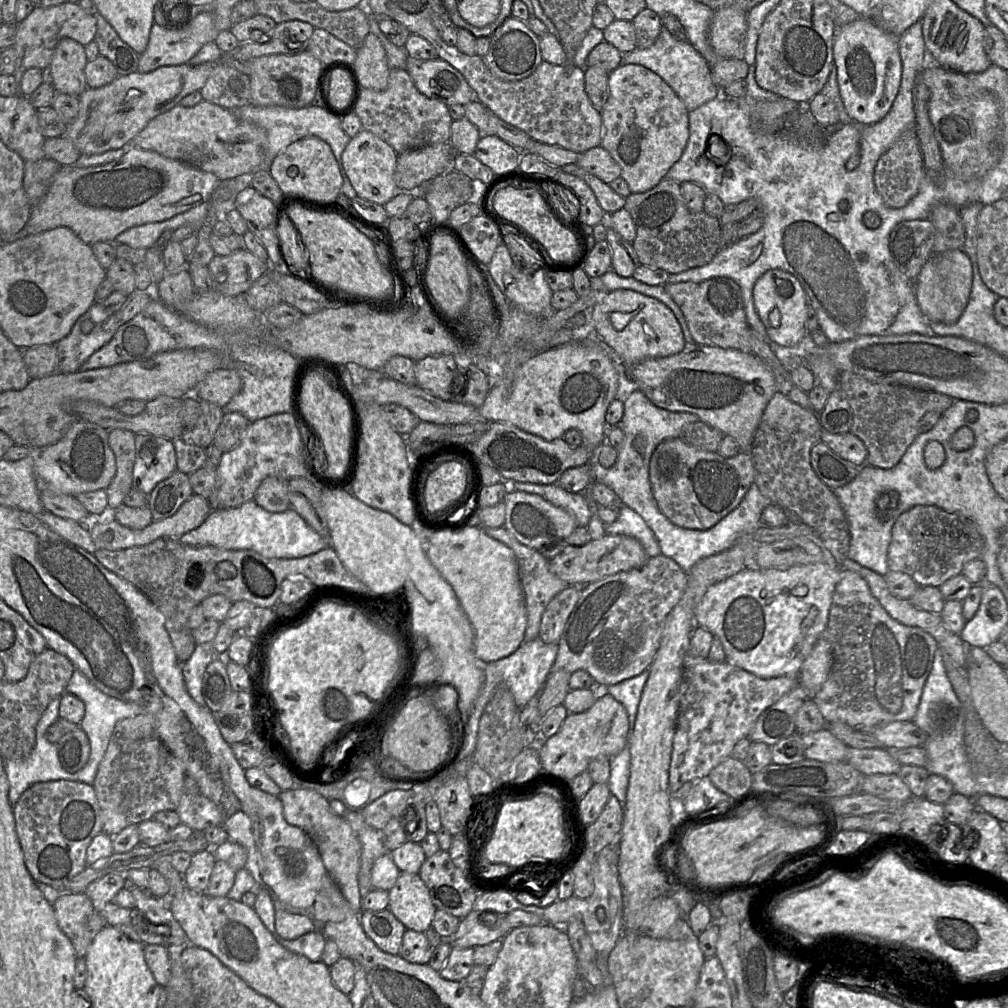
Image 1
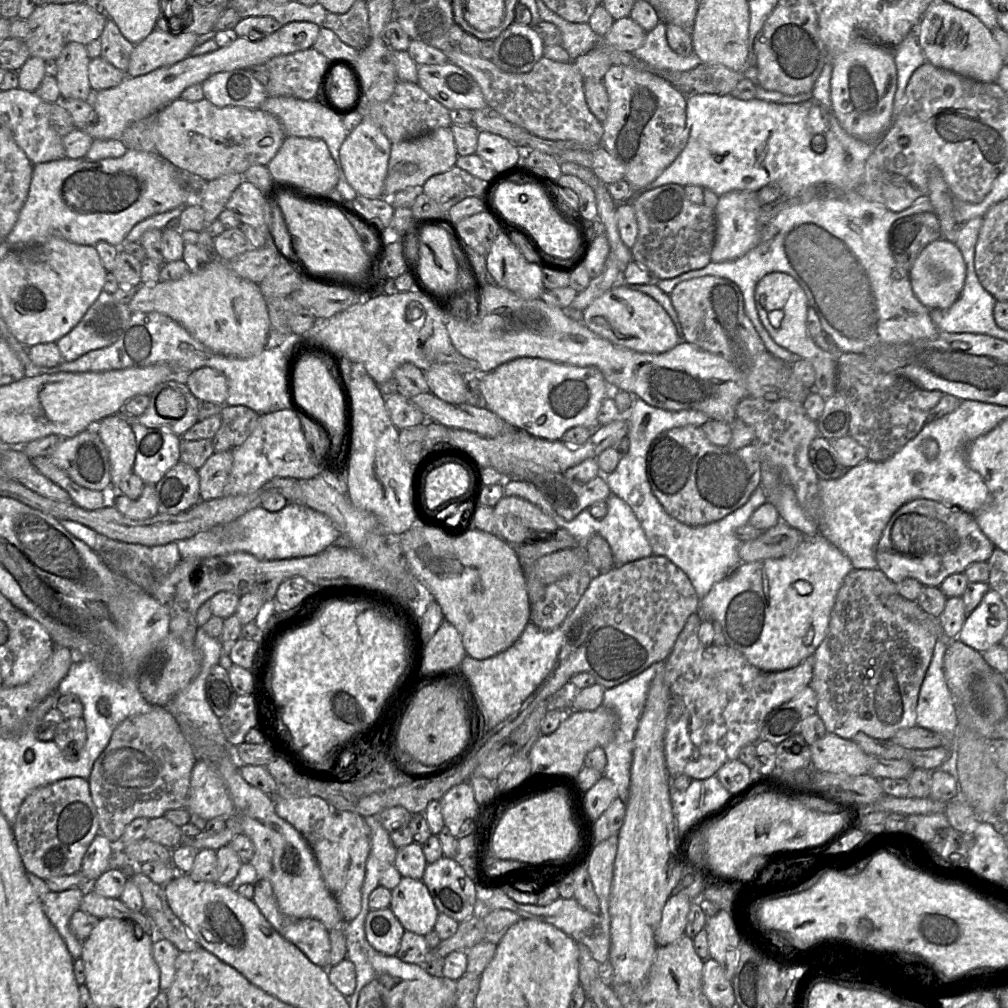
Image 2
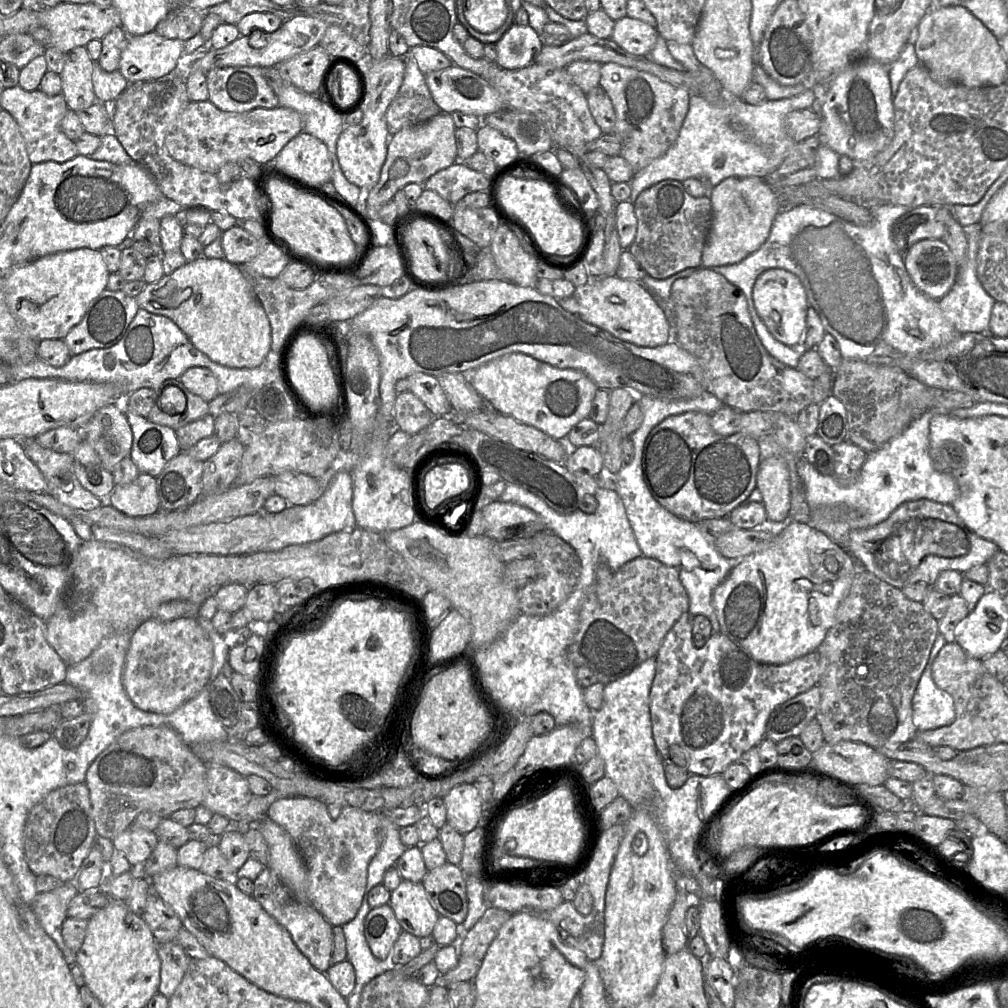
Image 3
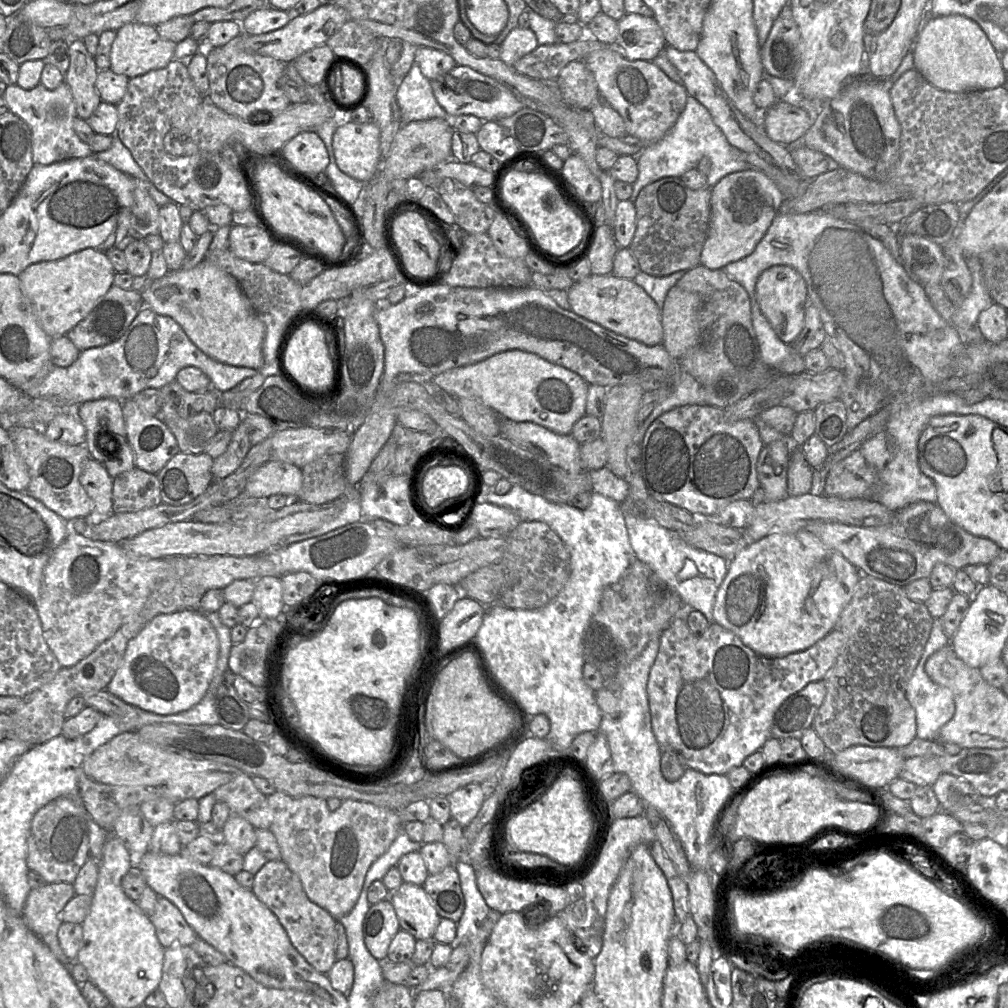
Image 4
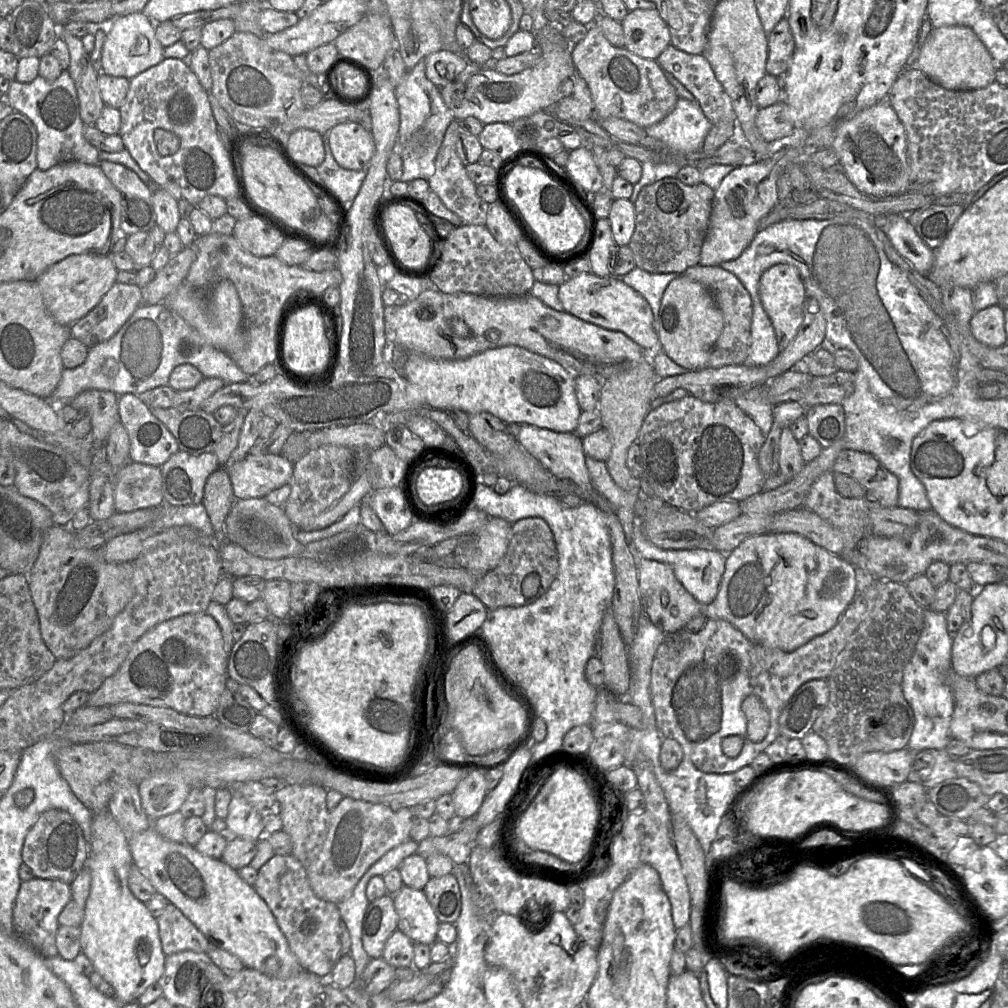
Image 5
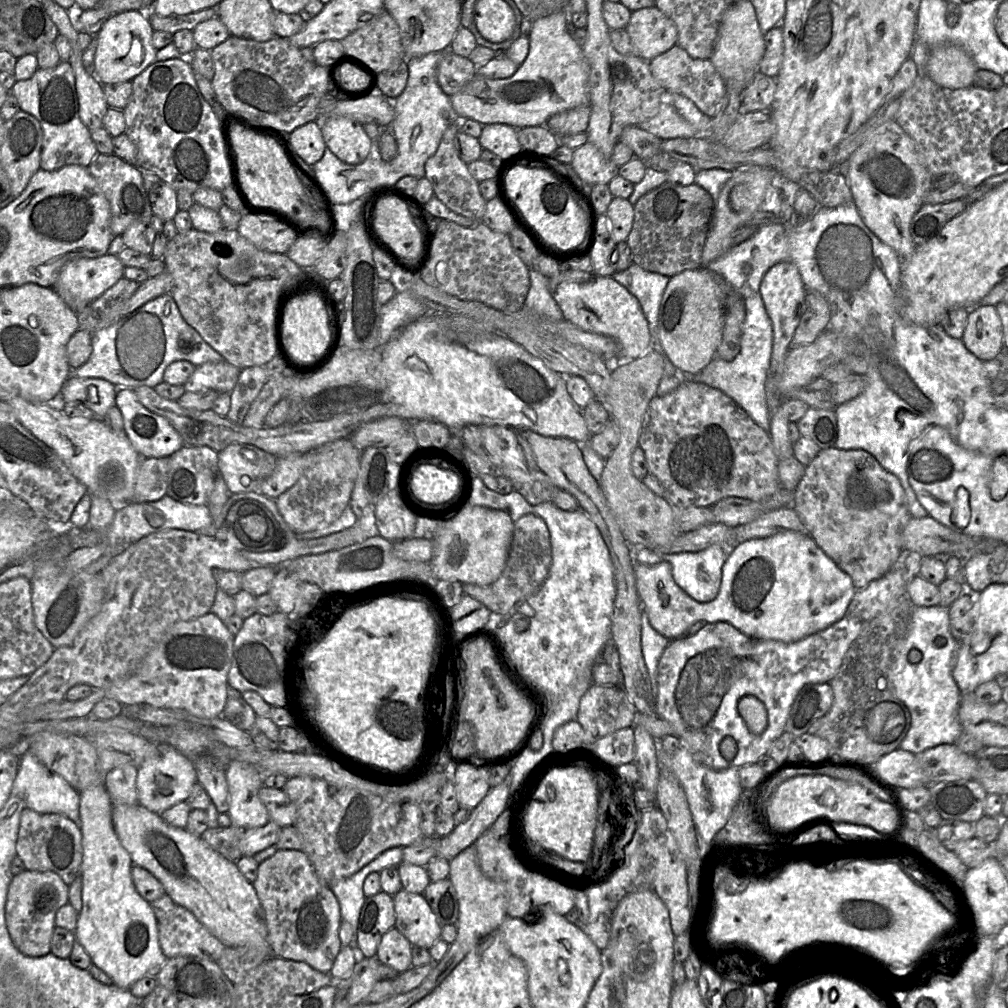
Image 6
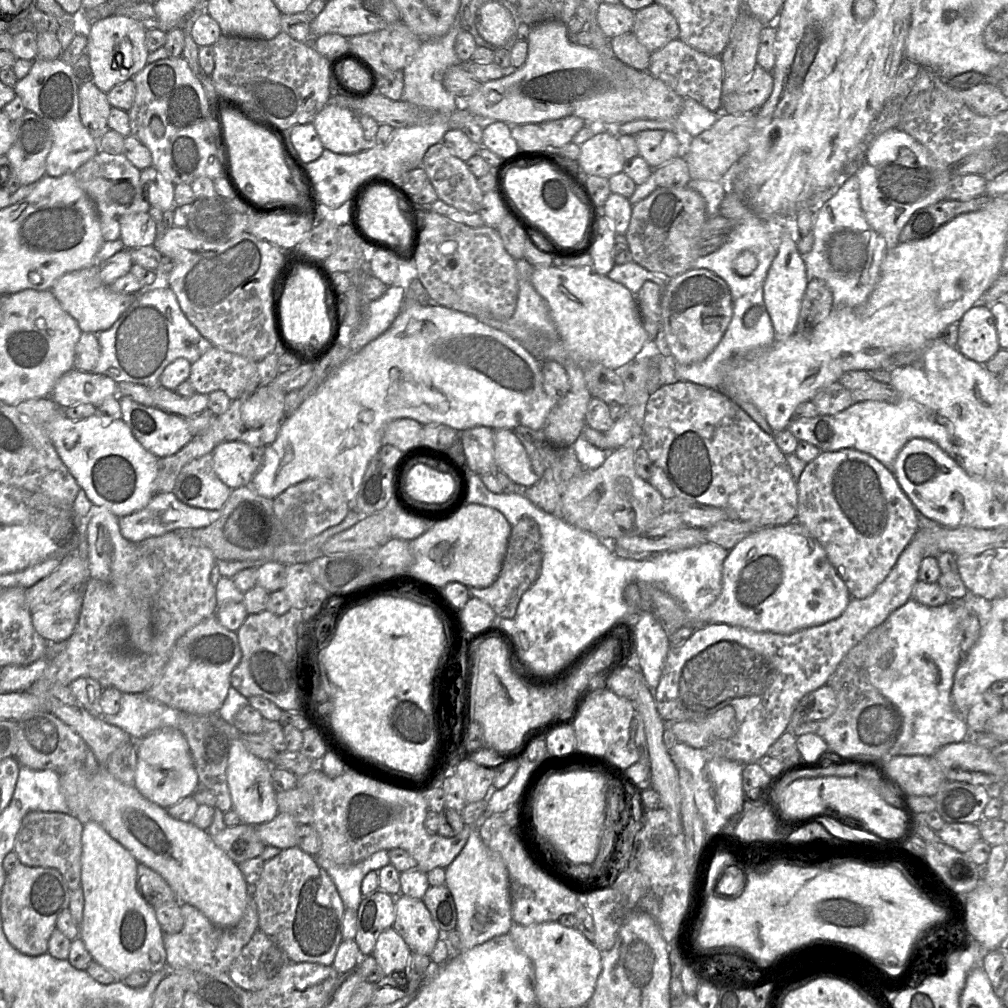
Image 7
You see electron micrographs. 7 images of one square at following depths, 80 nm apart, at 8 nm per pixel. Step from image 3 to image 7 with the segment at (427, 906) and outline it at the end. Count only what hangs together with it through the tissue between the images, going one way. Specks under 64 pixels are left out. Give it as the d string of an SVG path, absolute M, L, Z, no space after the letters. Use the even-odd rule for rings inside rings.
M403 894L395 897L395 921L392 928L402 937L411 952L430 956L441 931L434 924L422 899Z

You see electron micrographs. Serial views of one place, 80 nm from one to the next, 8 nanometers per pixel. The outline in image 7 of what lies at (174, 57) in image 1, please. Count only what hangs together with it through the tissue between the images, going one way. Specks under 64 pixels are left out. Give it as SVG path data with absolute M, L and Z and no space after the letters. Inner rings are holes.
M120 14L86 23L86 53L92 70L92 82L101 91L107 94L116 85L132 79L147 65L146 30L137 20Z

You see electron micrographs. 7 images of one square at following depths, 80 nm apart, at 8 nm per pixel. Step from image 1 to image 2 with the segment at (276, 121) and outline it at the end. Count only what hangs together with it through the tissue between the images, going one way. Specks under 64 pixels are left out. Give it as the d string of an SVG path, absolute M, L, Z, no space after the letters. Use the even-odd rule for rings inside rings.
M268 97L260 106L280 122L286 136L297 136L323 140L335 161L337 166L339 180L335 189L343 196L344 199L352 201L358 195L357 192L347 182L344 170L341 165L339 150L347 137L348 132L343 125L343 118L329 110L324 104L314 100L301 100L293 97Z

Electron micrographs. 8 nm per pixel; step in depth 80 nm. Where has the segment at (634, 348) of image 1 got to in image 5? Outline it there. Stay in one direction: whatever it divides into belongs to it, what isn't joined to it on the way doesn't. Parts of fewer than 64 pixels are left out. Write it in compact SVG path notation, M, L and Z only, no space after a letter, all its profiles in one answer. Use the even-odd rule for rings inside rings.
M592 272L581 273L566 278L558 287L558 298L565 312L602 328L622 332L647 353L652 353L659 347L659 336L654 329L649 303L620 279L614 276L599 277Z

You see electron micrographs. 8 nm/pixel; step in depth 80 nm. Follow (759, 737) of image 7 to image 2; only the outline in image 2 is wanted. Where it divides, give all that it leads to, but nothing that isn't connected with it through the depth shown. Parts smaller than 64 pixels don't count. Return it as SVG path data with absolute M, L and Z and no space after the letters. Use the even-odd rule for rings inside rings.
M697 613L689 616L670 654L664 661L665 679L670 691L664 752L671 778L687 775L692 780L703 780L716 775L724 764L738 759L739 752L744 746L759 741L766 716L774 708L788 702L809 686L813 677L813 655L812 658L807 658L796 667L767 672L751 665L739 651L727 644L704 646L698 639L701 621Z

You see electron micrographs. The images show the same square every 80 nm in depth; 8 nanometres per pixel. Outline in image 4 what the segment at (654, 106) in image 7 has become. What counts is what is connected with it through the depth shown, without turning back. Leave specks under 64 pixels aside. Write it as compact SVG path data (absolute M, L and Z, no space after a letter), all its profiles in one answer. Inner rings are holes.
M455 66L449 72L430 80L433 94L448 118L474 115L483 121L498 121L524 107L524 103L507 87L467 66Z

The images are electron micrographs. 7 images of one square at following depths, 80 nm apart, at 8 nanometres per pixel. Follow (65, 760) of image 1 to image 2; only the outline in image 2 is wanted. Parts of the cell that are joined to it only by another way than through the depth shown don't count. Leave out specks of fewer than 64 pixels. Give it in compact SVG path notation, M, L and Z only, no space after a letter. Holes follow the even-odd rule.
M65 719L55 728L54 742L63 757L68 761L77 761L87 740L87 728L84 719Z

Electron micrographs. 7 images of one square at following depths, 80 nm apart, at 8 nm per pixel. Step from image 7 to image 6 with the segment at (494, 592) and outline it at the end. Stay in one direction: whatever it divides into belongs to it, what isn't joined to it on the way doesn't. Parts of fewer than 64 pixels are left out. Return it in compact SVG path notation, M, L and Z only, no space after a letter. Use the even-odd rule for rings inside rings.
M527 514L514 523L514 534L506 565L499 578L488 586L462 583L464 595L484 604L491 612L509 613L518 602L535 595L547 579L552 563L550 533L544 520Z

